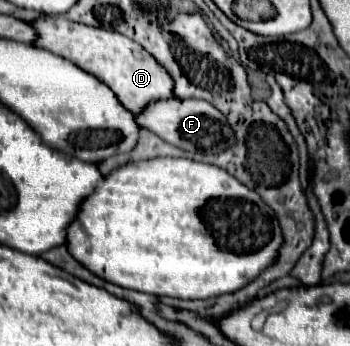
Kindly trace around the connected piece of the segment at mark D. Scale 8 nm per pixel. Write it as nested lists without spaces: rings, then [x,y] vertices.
[[[38,17],[30,23],[38,33],[36,47],[42,47],[50,53],[56,53],[68,61],[72,61],[82,71],[94,75],[98,81],[108,85],[118,101],[130,109],[130,113],[140,113],[150,101],[170,99],[174,97],[172,77],[168,71],[154,61],[150,53],[146,53],[138,43],[132,39],[116,33],[106,31],[102,27],[90,27],[76,21],[68,21],[64,17]]]

